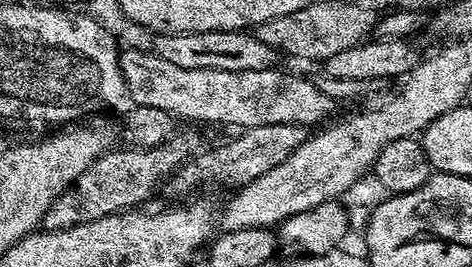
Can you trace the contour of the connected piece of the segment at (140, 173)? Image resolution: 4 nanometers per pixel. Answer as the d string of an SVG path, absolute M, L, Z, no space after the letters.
M177 132L169 141L162 142L155 149L138 149L135 147L113 148L103 153L85 173L46 211L42 222L47 232L62 231L106 215L122 213L145 204L144 200L156 189L156 184L172 176L185 161L201 152L200 137L196 133Z

